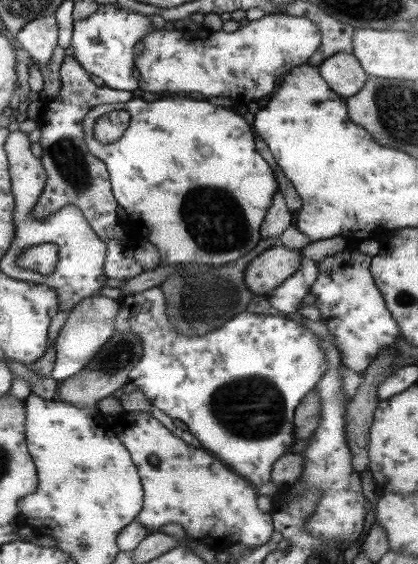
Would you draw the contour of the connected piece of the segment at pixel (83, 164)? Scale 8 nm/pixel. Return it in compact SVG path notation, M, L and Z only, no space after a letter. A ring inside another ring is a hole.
M68 51L59 74L61 76L60 90L53 98L44 100L43 110L38 120L41 128L41 139L38 143L43 147L41 162L44 163L48 181L37 204L31 210L31 217L45 219L68 204L79 207L92 229L107 244L108 260L105 261L105 276L119 278L119 280L136 277L145 271L144 267L134 255L133 236L125 233L125 218L113 196L108 168L103 159L98 159L89 153L83 127L85 116L95 106L127 102L134 97L133 93L113 90L105 85L97 86L91 80L88 71Z

